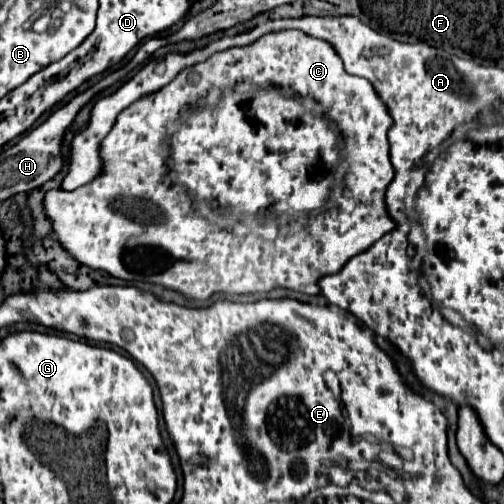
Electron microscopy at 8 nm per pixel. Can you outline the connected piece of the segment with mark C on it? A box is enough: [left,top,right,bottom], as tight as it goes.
[44,29,396,305]

